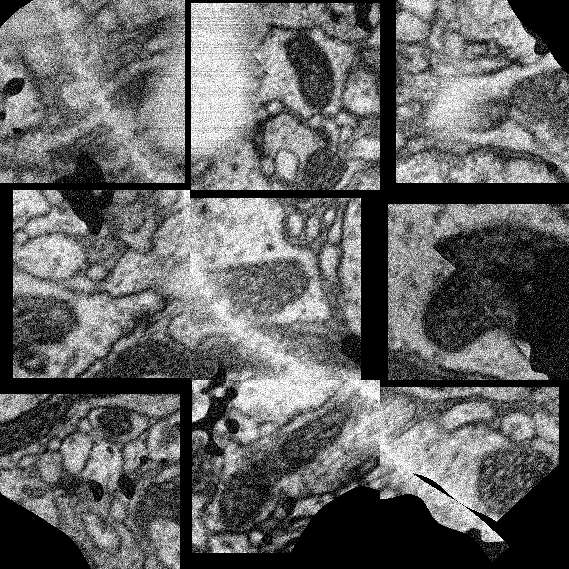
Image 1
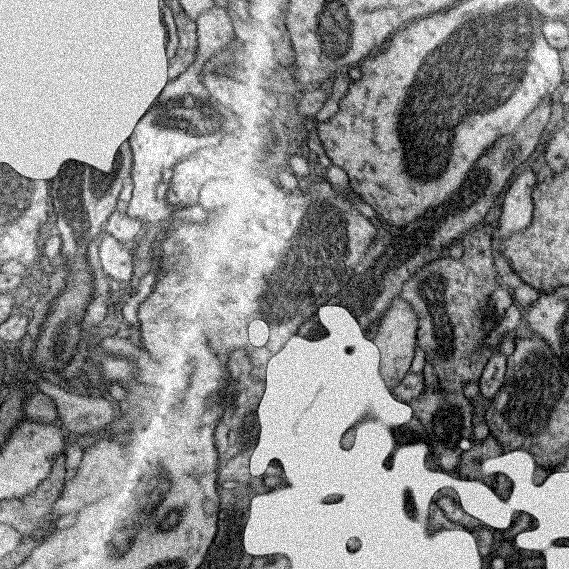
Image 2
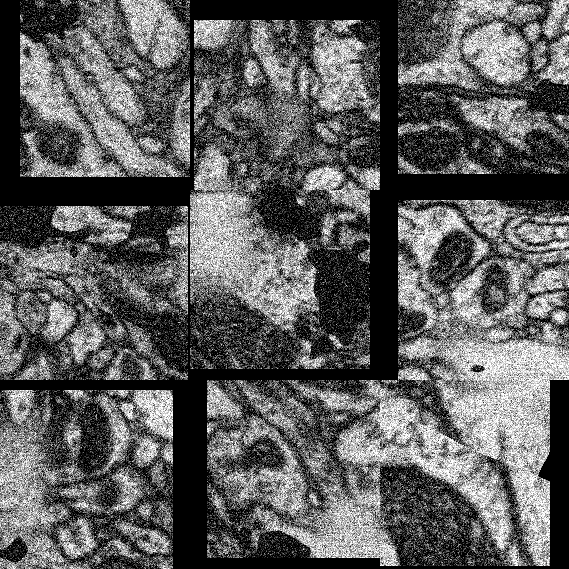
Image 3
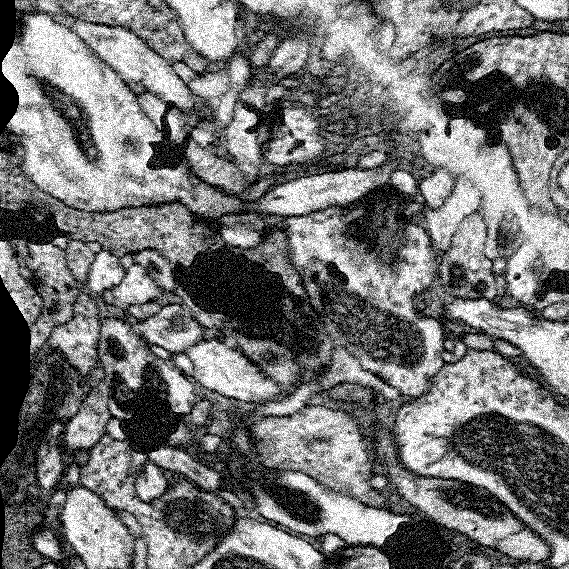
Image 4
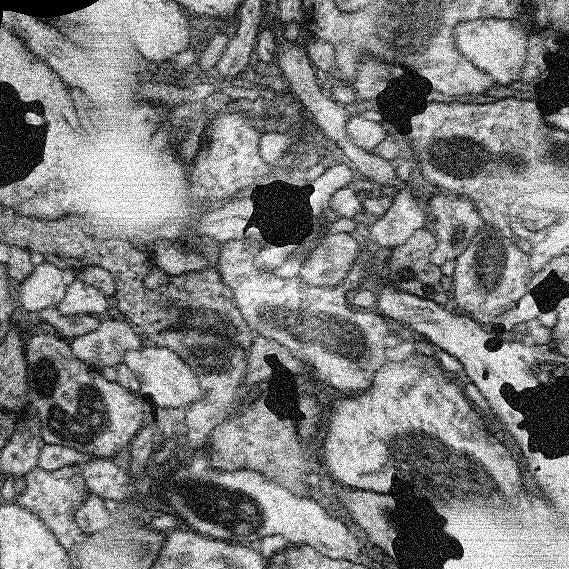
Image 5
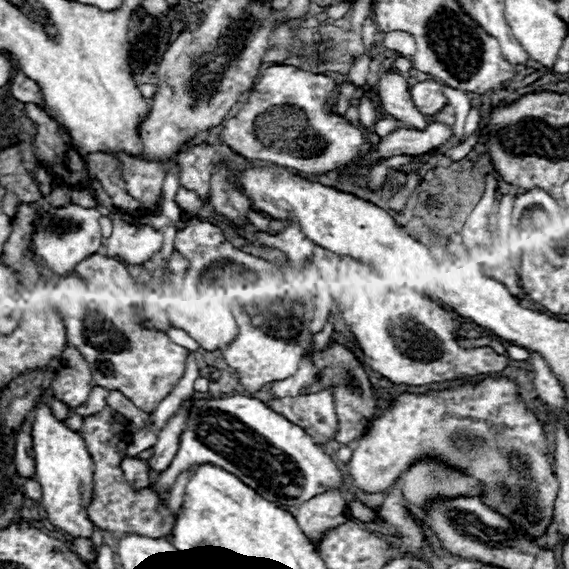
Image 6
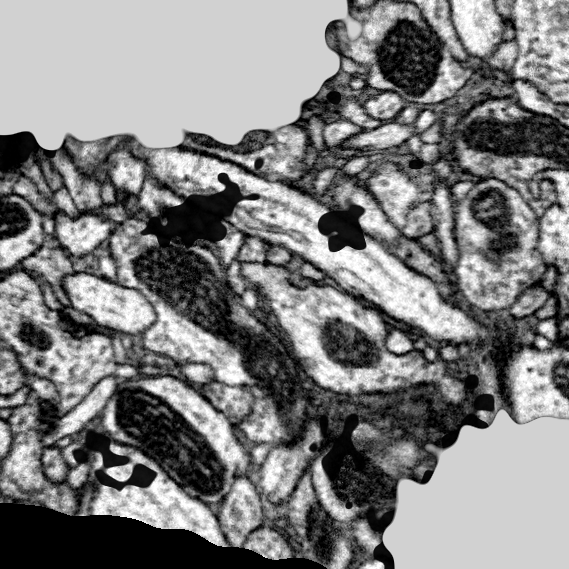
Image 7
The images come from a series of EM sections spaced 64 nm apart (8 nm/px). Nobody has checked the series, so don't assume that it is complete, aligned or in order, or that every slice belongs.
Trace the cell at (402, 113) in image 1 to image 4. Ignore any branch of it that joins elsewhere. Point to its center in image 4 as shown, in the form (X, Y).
(556, 312)

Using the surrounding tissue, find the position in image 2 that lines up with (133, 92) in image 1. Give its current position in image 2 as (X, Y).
(72, 283)

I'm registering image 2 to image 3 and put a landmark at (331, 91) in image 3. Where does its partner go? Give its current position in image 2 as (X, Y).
(20, 255)

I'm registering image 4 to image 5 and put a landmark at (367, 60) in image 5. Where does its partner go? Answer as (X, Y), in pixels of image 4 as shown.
(430, 20)

